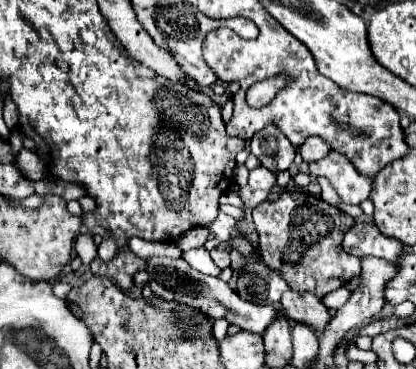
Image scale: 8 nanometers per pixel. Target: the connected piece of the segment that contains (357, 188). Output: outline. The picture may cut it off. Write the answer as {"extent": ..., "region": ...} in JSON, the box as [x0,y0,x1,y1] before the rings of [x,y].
{"extent":[309,150,373,204],"region":[[[331,150],[323,160],[311,162],[309,176],[327,178],[335,192],[339,194],[341,202],[347,204],[359,204],[367,200],[373,186],[373,178],[359,174],[359,170],[355,170],[355,164],[335,150]]]}

